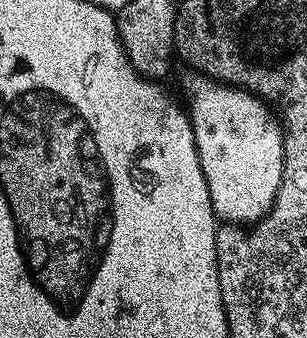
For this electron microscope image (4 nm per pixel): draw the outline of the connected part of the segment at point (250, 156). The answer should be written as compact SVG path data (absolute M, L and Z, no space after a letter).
M197 70L189 74L182 80L186 91L184 107L194 128L214 215L222 222L249 226L268 215L278 197L284 170L283 129L275 117L270 117L271 109L254 93L213 80Z

